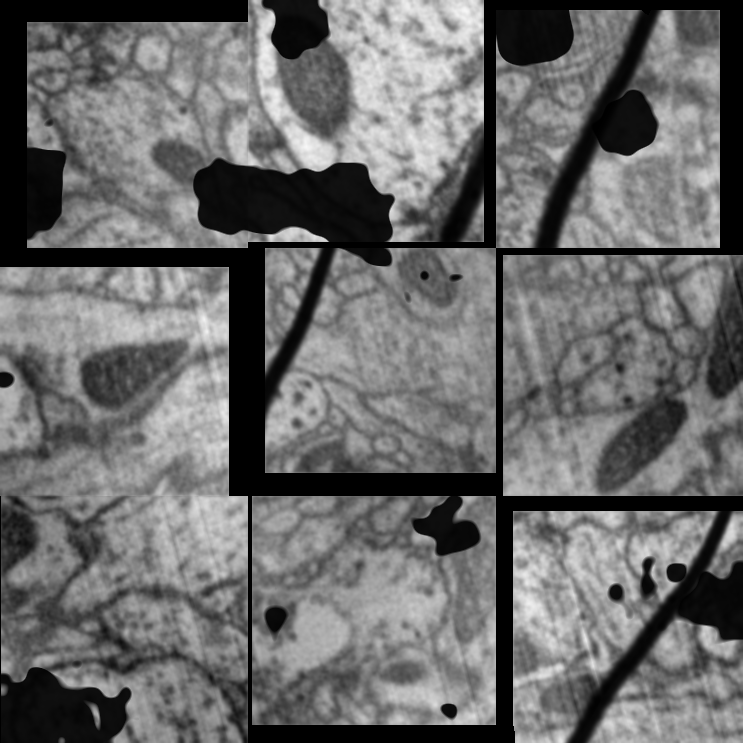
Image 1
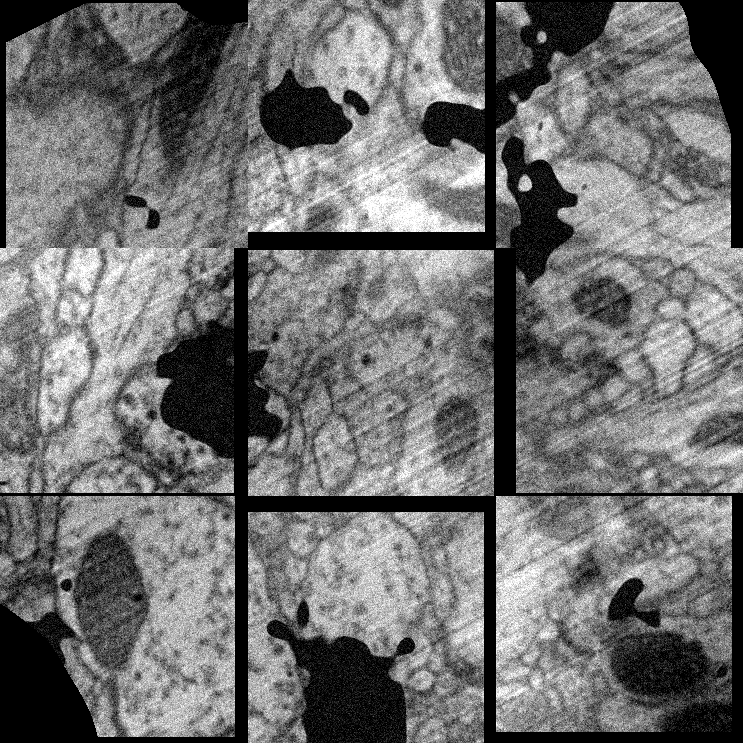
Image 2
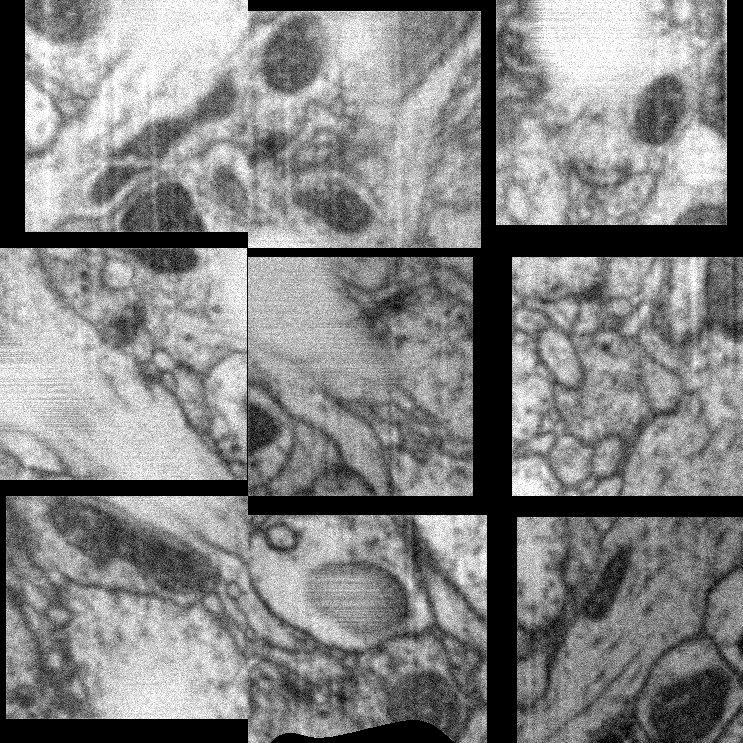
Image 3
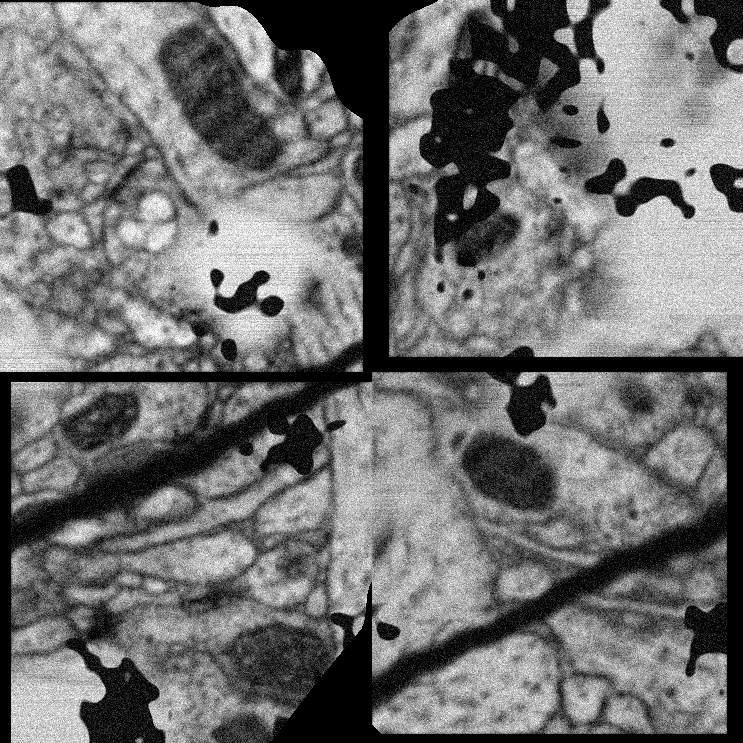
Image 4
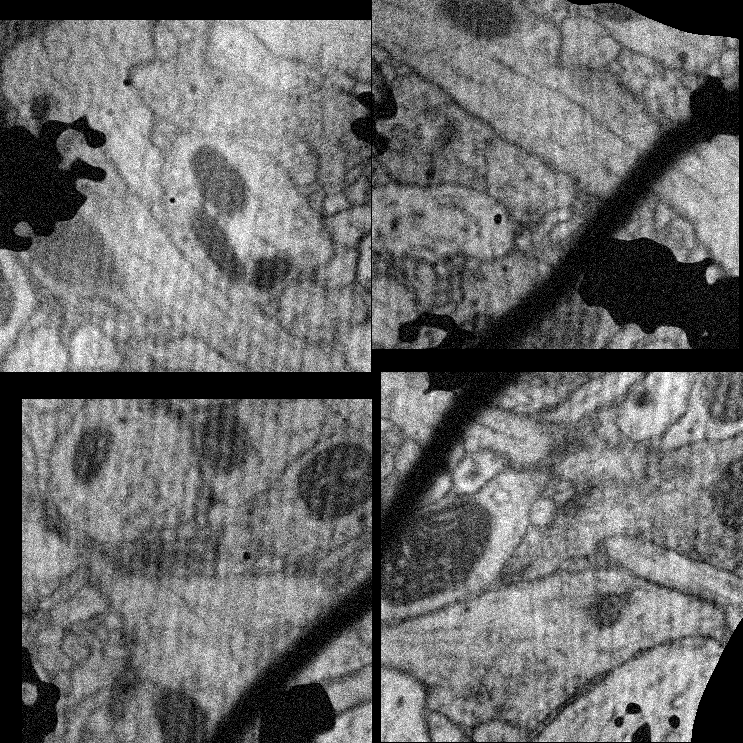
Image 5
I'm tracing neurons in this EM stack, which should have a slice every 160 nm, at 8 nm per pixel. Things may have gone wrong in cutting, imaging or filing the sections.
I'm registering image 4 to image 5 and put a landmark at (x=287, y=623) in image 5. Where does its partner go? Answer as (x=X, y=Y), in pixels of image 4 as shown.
(x=512, y=487)

